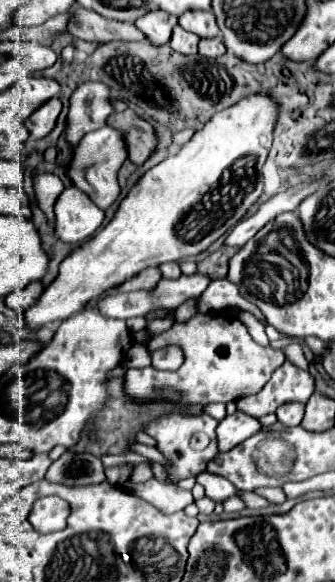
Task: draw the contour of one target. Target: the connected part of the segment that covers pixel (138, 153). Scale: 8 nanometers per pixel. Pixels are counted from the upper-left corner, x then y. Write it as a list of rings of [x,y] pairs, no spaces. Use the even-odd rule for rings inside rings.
[[[127,109],[123,113],[113,113],[107,125],[125,131],[125,139],[129,141],[129,161],[137,169],[157,151],[159,139],[155,135],[155,127],[143,117],[139,117],[133,109]]]

